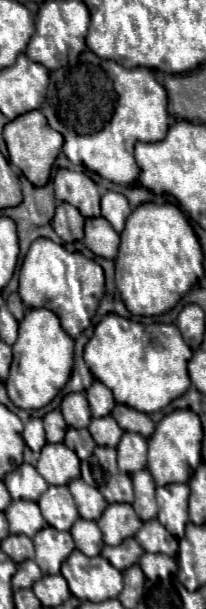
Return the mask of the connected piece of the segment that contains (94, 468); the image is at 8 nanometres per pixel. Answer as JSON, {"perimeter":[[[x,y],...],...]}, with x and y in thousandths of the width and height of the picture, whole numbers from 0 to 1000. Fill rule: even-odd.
{"perimeter":[[[476,732],[456,745],[398,759],[398,788],[456,801],[476,801],[524,824],[641,824],[641,805],[602,805],[573,785],[573,768],[553,765],[563,739]]]}

